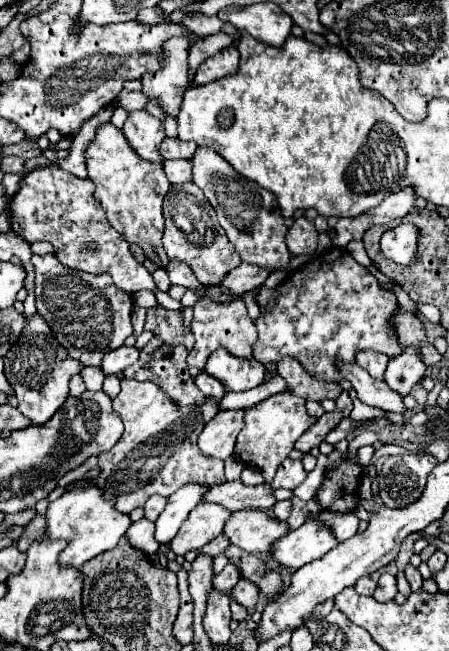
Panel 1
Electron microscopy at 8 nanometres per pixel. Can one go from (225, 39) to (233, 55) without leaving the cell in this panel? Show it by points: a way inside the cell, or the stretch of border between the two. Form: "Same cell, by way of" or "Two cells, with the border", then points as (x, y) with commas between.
Two cells, with the border (193, 83), (193, 76), (201, 62), (235, 44)

